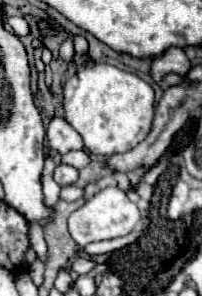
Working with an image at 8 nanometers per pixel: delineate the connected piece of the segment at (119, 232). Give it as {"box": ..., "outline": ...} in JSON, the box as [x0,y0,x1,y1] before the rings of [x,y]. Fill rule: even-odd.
{"box":[70,186,142,248],"outline":[[[108,186],[98,194],[94,194],[92,198],[88,198],[78,210],[70,214],[70,236],[80,248],[84,248],[90,242],[100,242],[100,240],[110,240],[110,238],[130,234],[138,226],[140,218],[142,218],[140,210],[136,208],[136,204],[128,200],[126,192],[122,192],[116,186]]]}

